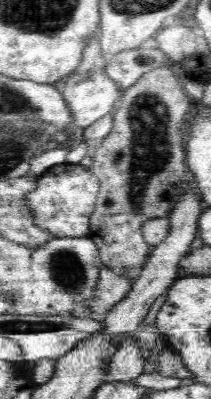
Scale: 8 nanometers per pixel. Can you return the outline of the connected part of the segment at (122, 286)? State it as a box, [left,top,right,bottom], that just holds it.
[86,267,135,317]

